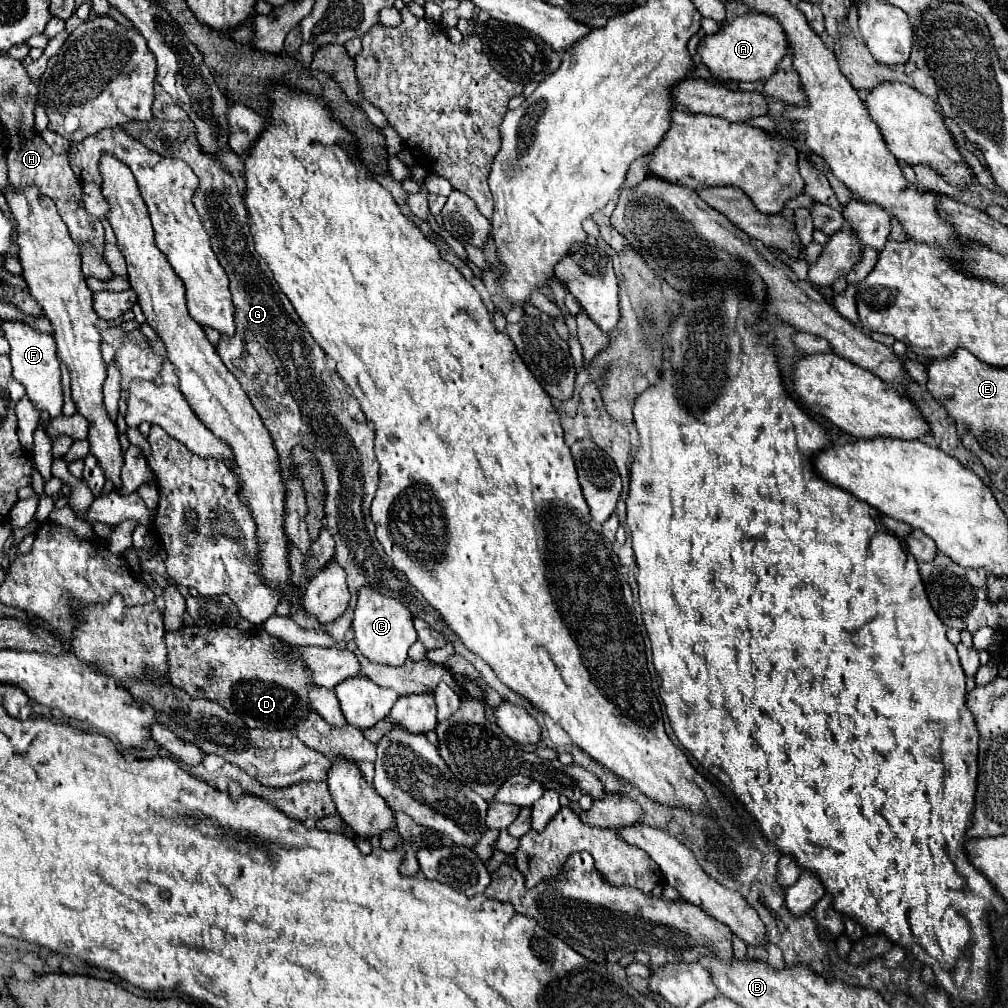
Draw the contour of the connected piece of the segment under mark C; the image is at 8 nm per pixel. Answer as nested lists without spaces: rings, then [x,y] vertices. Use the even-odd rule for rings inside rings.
[[[362,588],[358,592],[352,630],[354,630],[354,642],[360,654],[364,654],[374,664],[384,664],[392,668],[398,668],[406,662],[408,648],[416,642],[416,630],[412,626],[412,616],[408,608],[394,598],[374,592],[372,588]]]

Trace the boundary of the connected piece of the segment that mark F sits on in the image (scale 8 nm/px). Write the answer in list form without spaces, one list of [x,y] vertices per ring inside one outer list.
[[[6,320],[2,324],[2,330],[12,348],[10,360],[12,360],[12,368],[14,368],[14,378],[20,384],[24,384],[26,394],[32,400],[34,408],[38,412],[46,412],[50,416],[62,416],[64,390],[62,390],[62,380],[60,380],[58,358],[54,358],[54,338],[50,338],[50,334],[40,334],[40,332],[32,330],[24,322]]]

